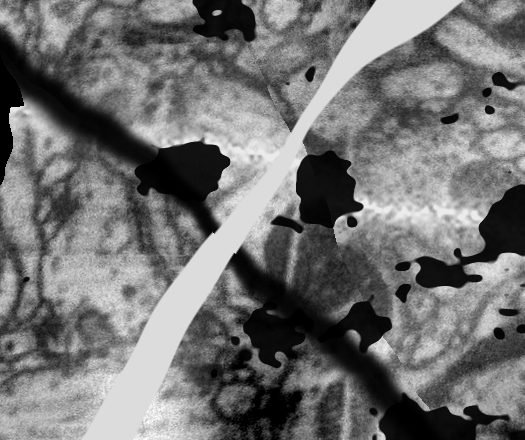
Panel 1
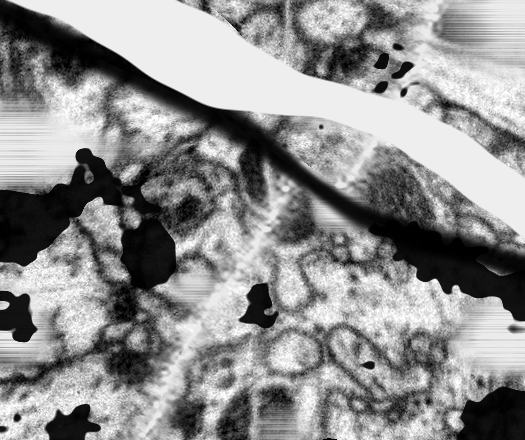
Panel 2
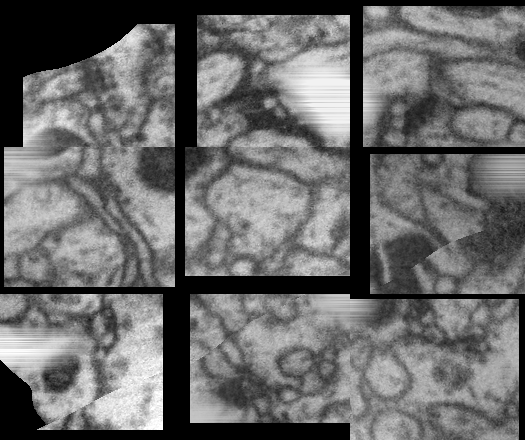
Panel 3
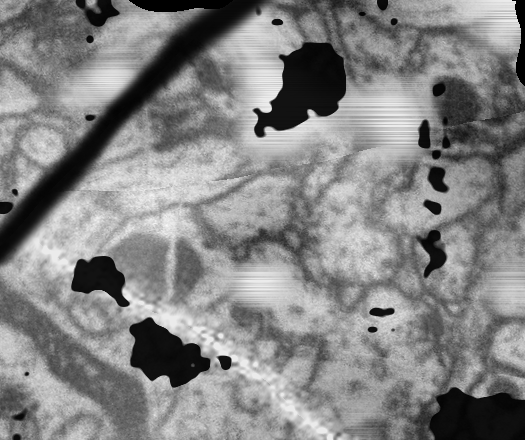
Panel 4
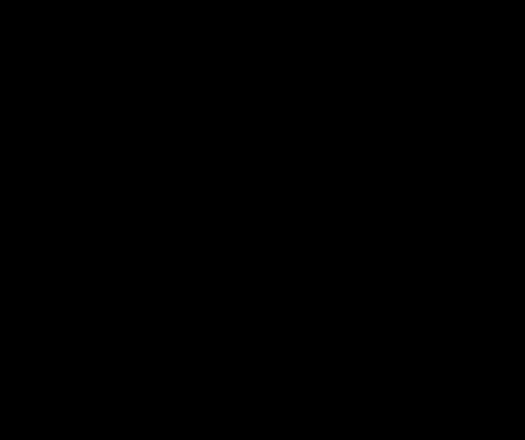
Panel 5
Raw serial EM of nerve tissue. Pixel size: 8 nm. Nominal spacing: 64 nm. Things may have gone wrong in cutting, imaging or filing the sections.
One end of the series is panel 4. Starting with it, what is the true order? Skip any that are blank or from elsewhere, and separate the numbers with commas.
4, 1, 2, 3

